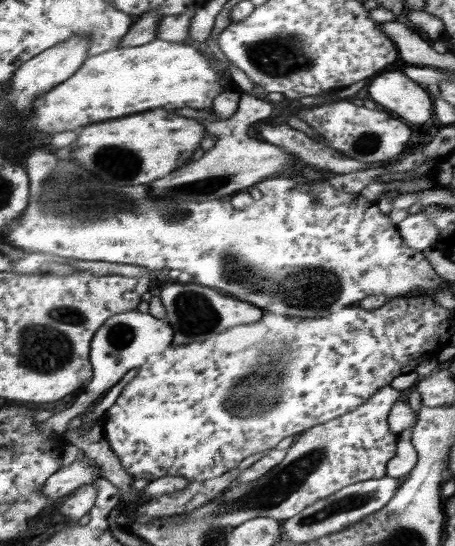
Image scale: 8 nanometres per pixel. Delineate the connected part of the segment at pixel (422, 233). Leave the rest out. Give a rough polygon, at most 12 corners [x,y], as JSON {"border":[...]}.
{"border":[[424,211],[397,225],[404,244],[418,251],[432,246],[439,230]]}

